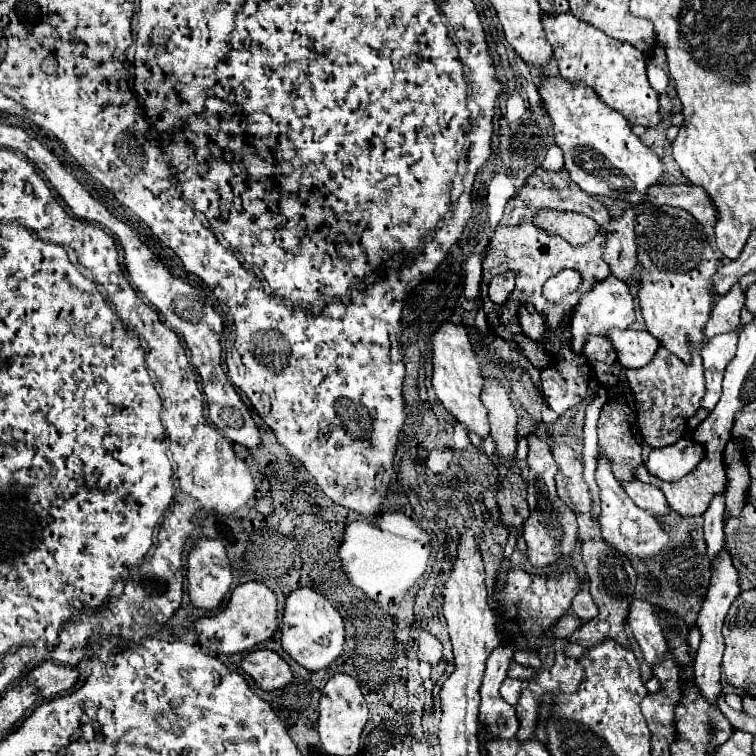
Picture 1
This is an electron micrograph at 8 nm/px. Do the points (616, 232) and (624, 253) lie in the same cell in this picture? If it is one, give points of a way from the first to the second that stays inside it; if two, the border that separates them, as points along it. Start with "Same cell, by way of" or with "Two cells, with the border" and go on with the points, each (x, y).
Same cell, by way of (624, 242)

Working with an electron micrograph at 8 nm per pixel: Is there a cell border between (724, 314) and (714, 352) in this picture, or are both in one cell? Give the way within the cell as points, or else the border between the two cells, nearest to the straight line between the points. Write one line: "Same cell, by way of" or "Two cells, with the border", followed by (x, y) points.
Two cells, with the border (704, 346), (707, 346), (708, 342), (711, 342), (711, 339), (717, 335), (732, 333), (740, 325), (740, 312), (745, 306)

